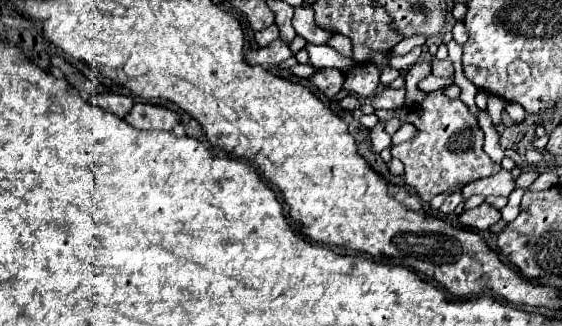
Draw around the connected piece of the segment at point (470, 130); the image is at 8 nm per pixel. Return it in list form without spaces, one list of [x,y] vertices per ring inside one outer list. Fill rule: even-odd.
[[[443,91],[429,93],[407,115],[407,123],[417,127],[417,135],[405,143],[393,145],[391,155],[405,165],[405,185],[423,201],[445,193],[453,185],[467,185],[481,177],[495,175],[501,165],[493,163],[483,151],[483,131],[463,101],[449,99]]]

